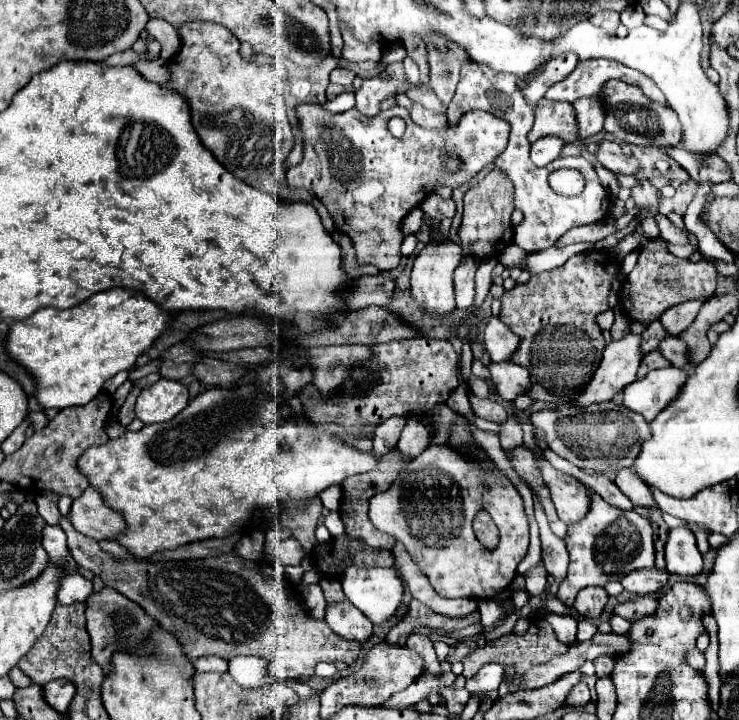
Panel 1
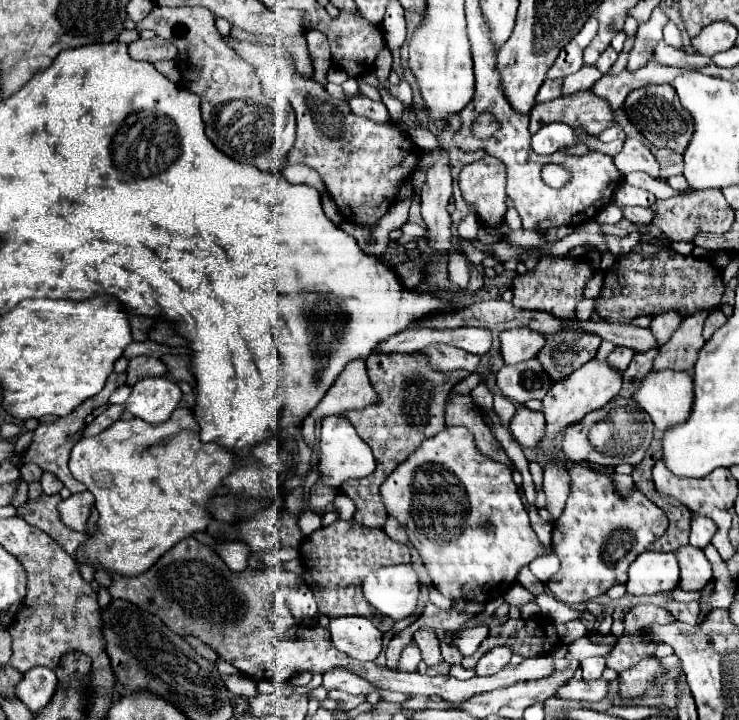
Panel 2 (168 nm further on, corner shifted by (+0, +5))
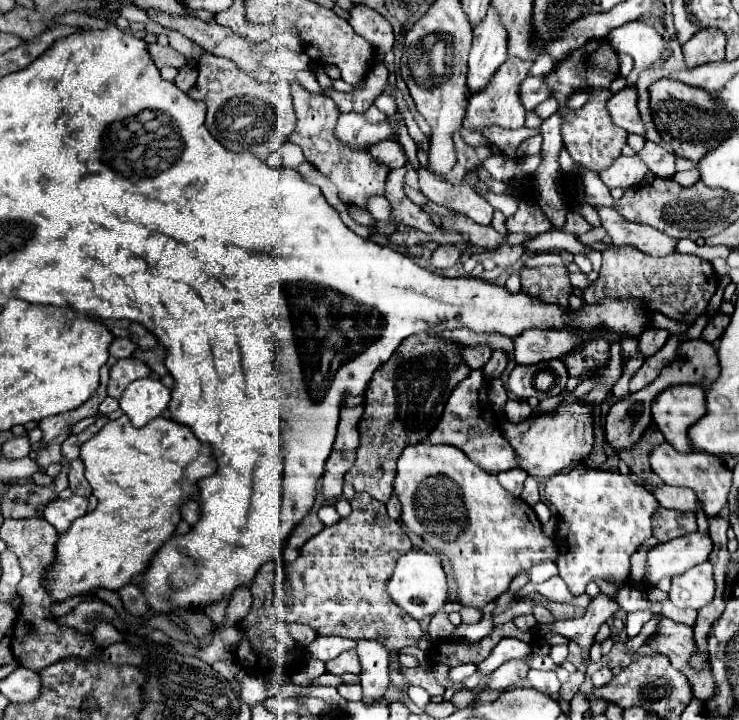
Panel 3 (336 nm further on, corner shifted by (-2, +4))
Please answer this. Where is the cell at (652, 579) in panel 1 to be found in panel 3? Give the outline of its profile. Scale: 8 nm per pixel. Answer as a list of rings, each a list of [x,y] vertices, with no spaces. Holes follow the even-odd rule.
[[[700,531],[682,535],[668,543],[656,545],[648,553],[648,585],[656,585],[664,575],[680,575],[692,565],[700,565],[712,553],[712,539]]]

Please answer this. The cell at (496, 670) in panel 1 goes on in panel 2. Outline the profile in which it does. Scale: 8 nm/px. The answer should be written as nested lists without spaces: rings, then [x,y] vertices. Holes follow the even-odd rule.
[[[494,648],[494,650],[486,652],[486,656],[482,660],[478,660],[474,670],[478,676],[492,676],[494,672],[500,672],[508,664],[510,656],[512,656],[510,648]]]

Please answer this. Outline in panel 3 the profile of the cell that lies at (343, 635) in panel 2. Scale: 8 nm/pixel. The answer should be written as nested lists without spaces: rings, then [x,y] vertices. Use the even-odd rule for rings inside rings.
[[[358,639],[356,653],[360,657],[360,685],[362,685],[362,701],[376,701],[382,699],[388,685],[388,651],[378,641]]]

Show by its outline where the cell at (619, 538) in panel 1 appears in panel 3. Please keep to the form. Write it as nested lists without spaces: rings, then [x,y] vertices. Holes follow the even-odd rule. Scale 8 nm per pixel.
[[[578,465],[570,471],[558,473],[556,477],[550,477],[544,483],[544,497],[558,511],[554,541],[556,541],[560,557],[558,557],[556,563],[558,563],[560,577],[566,581],[568,589],[574,595],[582,595],[586,585],[594,577],[600,577],[600,579],[614,577],[620,583],[626,581],[626,577],[630,575],[630,557],[632,557],[632,553],[642,545],[644,539],[652,537],[650,517],[652,517],[654,509],[658,507],[658,501],[654,499],[654,495],[650,491],[646,491],[644,487],[634,485],[628,475]]]

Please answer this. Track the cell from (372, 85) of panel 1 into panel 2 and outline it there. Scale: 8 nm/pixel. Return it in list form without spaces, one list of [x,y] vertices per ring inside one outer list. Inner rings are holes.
[[[354,96],[354,98],[348,100],[348,104],[350,104],[350,110],[354,114],[366,116],[370,120],[378,120],[380,124],[390,124],[388,122],[390,114],[388,114],[388,110],[386,110],[386,106],[382,102],[374,102],[374,100],[366,98],[366,96]]]

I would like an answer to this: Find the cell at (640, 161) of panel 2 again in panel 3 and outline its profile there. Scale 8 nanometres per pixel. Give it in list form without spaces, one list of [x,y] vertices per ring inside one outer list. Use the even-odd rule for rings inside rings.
[[[648,141],[646,147],[638,155],[644,159],[644,163],[648,165],[648,169],[654,175],[658,175],[658,177],[674,177],[674,173],[676,173],[674,163],[676,163],[678,157],[674,153],[666,151],[664,147],[660,147],[658,143]]]

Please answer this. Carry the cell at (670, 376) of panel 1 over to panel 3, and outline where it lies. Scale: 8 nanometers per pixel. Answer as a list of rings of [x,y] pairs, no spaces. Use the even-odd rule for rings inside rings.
[[[676,385],[662,391],[652,405],[652,419],[666,441],[680,453],[692,453],[688,429],[706,413],[706,393],[698,385]]]

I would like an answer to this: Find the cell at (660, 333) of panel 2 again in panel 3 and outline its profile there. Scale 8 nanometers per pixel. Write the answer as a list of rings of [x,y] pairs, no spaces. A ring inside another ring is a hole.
[[[650,329],[638,339],[638,351],[644,357],[652,357],[658,349],[662,349],[662,345],[668,341],[668,337],[670,337],[670,333],[664,329]]]

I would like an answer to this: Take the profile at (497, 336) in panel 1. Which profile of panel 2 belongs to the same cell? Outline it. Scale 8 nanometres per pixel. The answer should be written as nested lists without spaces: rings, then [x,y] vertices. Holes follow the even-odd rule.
[[[530,328],[502,330],[498,338],[500,338],[500,356],[504,364],[516,364],[522,360],[530,360],[546,344],[544,336]]]

